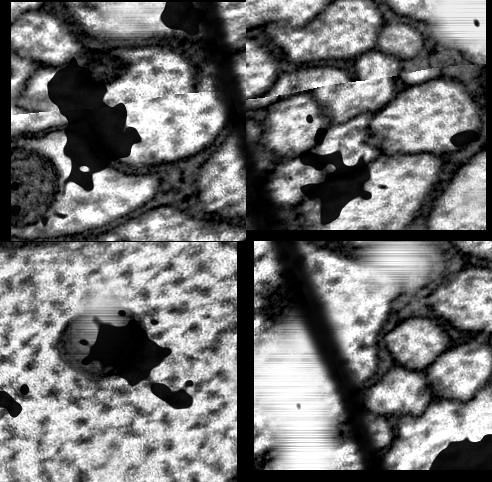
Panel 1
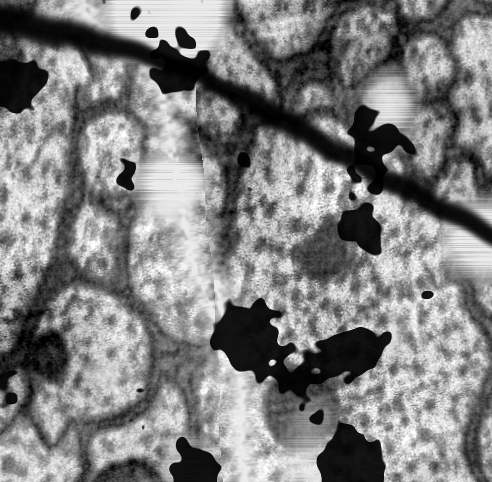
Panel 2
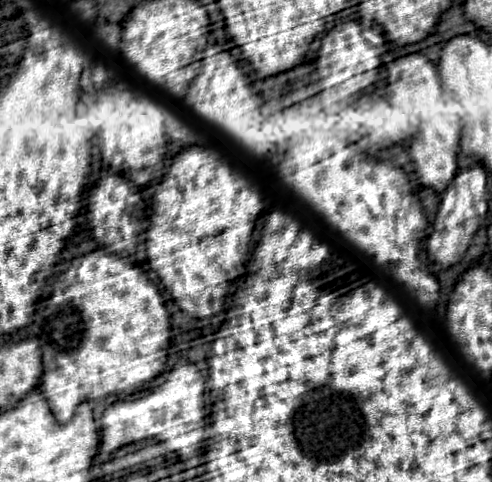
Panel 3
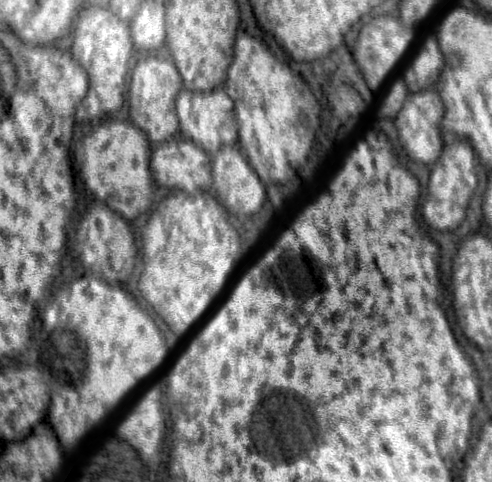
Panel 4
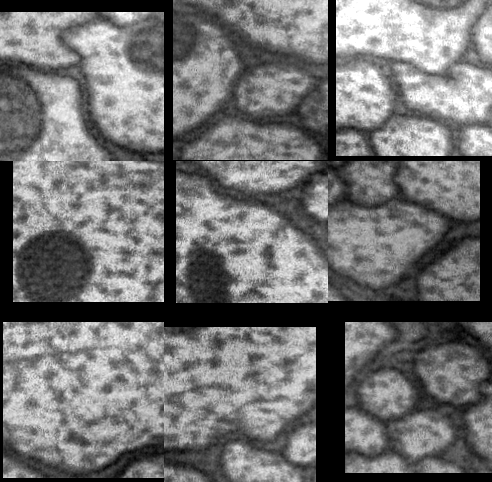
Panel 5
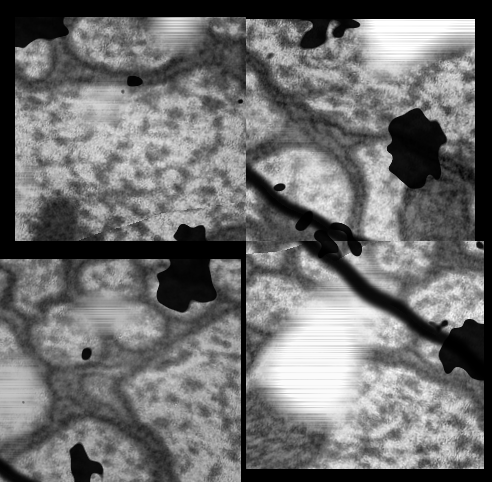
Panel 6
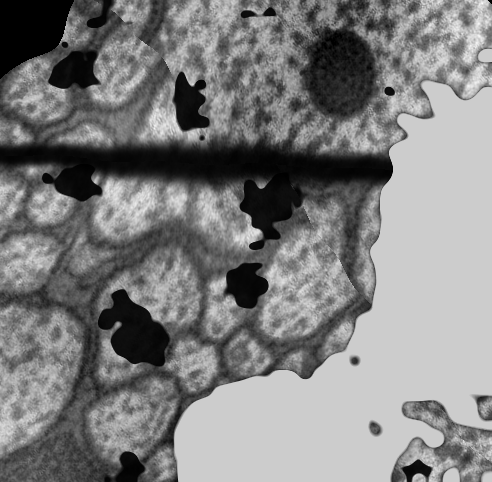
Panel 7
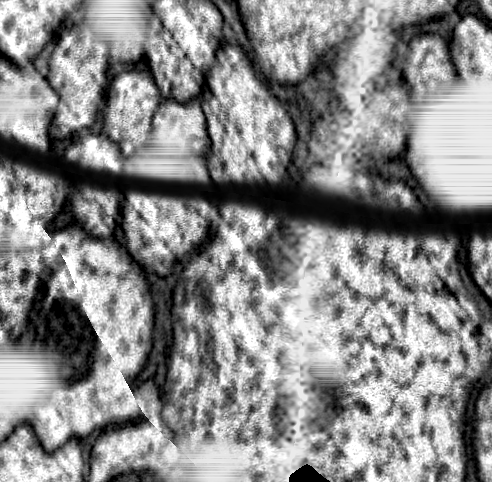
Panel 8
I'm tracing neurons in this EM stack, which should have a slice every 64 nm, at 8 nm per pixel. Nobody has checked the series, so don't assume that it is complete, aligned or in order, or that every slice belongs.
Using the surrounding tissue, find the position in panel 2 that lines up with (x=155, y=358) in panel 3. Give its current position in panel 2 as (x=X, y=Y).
(x=140, y=382)

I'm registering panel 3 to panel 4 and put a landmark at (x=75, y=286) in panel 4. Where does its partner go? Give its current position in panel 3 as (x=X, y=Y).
(x=84, y=261)

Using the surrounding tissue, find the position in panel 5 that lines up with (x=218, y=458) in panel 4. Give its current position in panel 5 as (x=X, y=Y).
(x=30, y=194)

